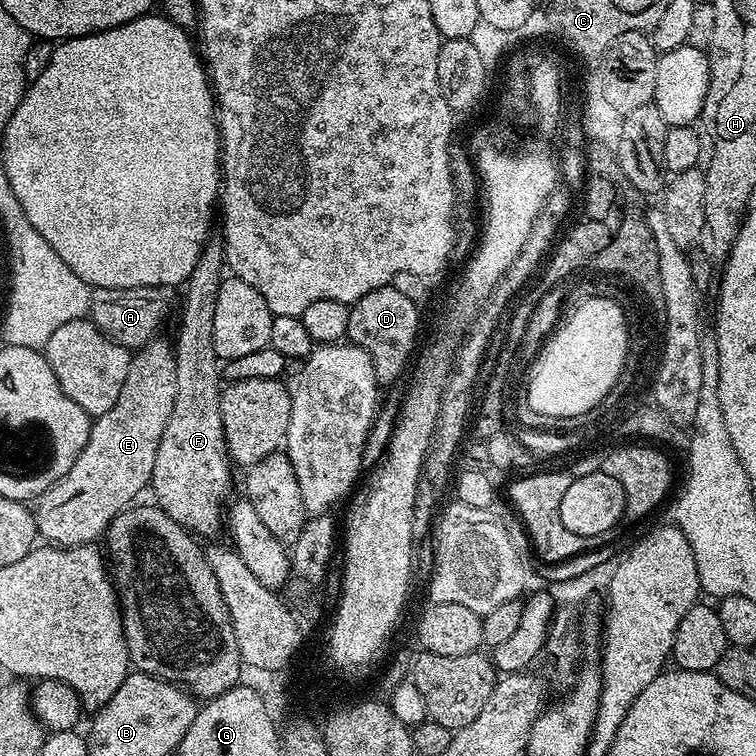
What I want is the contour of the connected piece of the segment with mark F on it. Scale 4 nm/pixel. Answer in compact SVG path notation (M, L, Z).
M220 234L209 235L202 254L198 254L198 262L194 262L194 270L190 270L188 279L182 285L184 301L180 304L180 329L176 332L176 340L174 339L178 394L174 394L174 410L170 410L170 420L166 422L166 430L162 430L162 438L158 442L158 454L154 458L150 485L150 492L156 495L154 500L158 507L166 514L170 514L174 522L178 522L200 538L212 536L219 528L221 531L225 527L226 501L229 499L228 491L232 488L232 471L234 471L232 457L228 455L226 438L222 430L220 413L222 368L214 350L214 305L218 302L218 286L225 272L224 237Z

